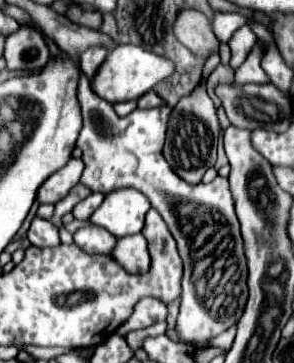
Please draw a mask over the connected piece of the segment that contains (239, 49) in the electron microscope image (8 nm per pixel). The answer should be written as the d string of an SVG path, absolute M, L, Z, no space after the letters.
M243 25L241 29L237 29L235 35L229 41L229 47L231 47L231 61L229 61L229 65L233 69L237 69L247 59L247 55L255 47L255 43L257 43L257 37L249 29L249 25Z

